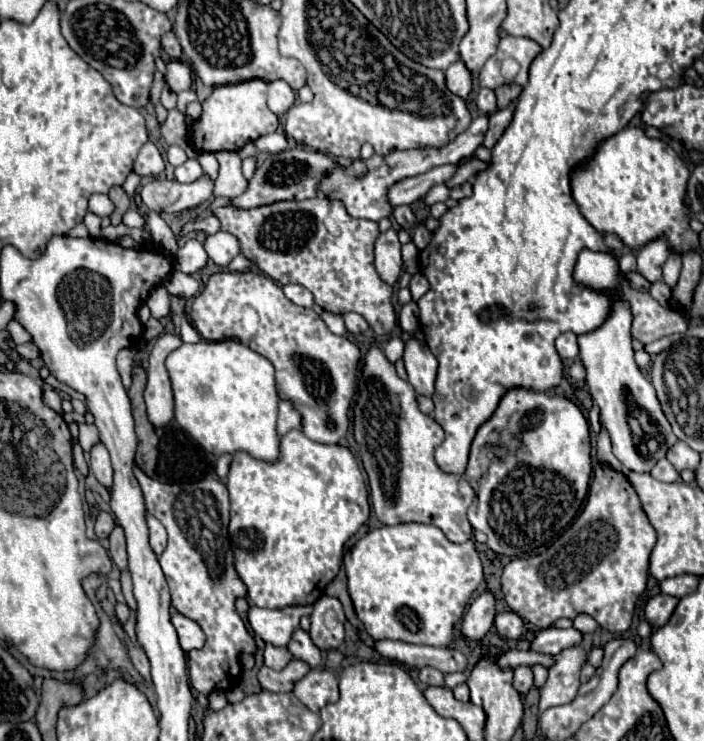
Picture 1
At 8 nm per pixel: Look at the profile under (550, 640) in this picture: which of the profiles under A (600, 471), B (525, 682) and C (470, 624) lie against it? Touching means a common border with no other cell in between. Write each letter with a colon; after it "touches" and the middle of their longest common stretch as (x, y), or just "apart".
A: touches (545, 627)
B: apart
C: apart

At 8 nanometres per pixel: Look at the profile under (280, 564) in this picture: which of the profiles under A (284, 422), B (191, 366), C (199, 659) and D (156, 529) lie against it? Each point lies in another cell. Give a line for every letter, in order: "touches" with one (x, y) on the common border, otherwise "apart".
A: touches (291, 430)
B: touches (260, 458)
C: touches (230, 541)
D: apart

